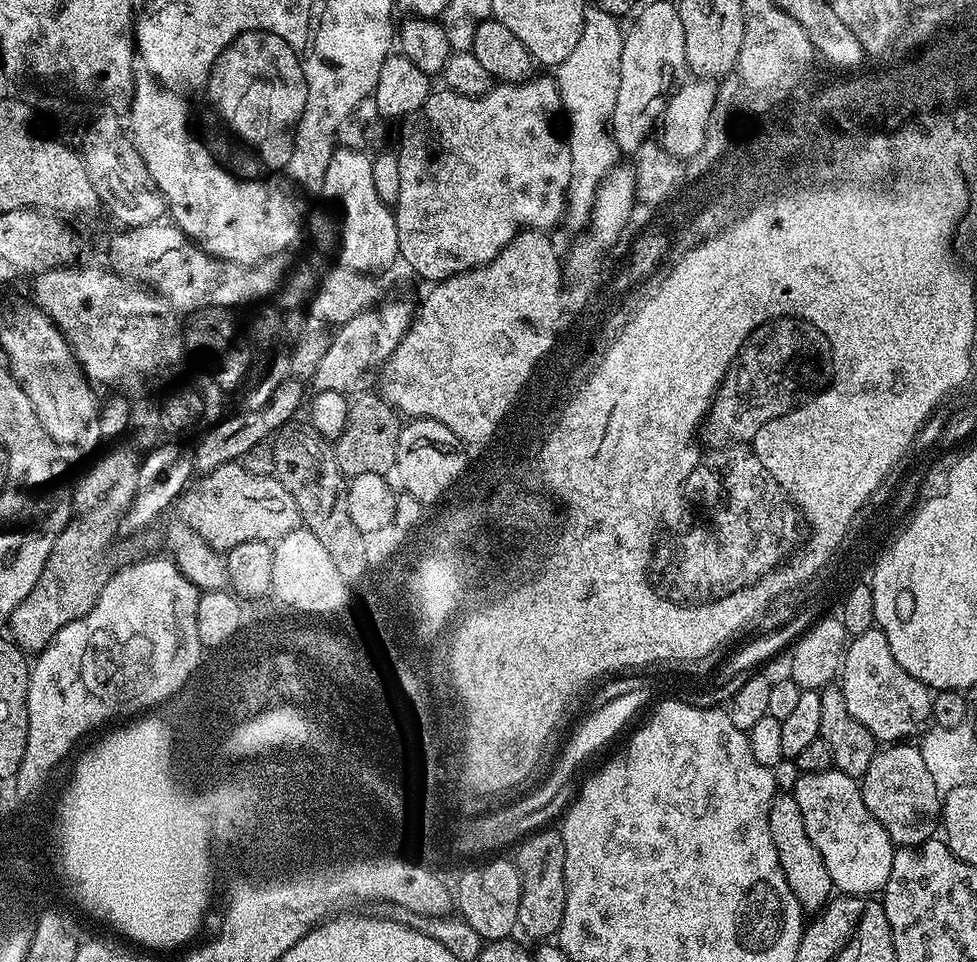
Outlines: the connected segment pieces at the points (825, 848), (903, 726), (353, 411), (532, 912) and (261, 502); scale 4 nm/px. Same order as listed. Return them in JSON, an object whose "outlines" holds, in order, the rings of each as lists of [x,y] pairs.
{"outlines":[[[[835,770],[801,774],[794,795],[802,810],[802,822],[806,822],[806,834],[810,834],[810,842],[818,846],[822,862],[830,870],[833,889],[850,896],[871,897],[879,893],[890,878],[894,845],[878,818],[866,810],[859,783]]],[[[874,626],[866,630],[866,634],[851,637],[842,655],[838,687],[846,698],[846,710],[850,710],[850,714],[854,714],[854,718],[872,732],[877,742],[907,741],[932,720],[933,693],[898,666],[890,650],[890,642],[886,642],[886,634],[881,628]]],[[[357,395],[348,410],[346,430],[334,442],[335,458],[344,475],[351,478],[358,474],[384,476],[391,473],[396,466],[401,427],[402,420],[396,409],[379,395]]],[[[537,830],[523,837],[520,849],[514,855],[516,869],[520,872],[520,901],[518,902],[519,927],[535,942],[555,937],[562,926],[566,890],[564,867],[566,850],[559,831]]],[[[233,462],[218,466],[212,472],[201,475],[185,491],[182,497],[184,512],[188,515],[187,527],[193,528],[214,551],[227,554],[232,548],[242,546],[244,542],[275,542],[281,540],[286,534],[296,531],[301,527],[299,508],[289,491],[275,475],[259,476],[250,474],[243,463]]]]}

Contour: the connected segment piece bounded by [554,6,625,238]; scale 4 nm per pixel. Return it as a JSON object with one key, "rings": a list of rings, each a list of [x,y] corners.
{"rings":[[[589,7],[578,46],[574,46],[566,62],[554,68],[554,79],[564,103],[566,135],[570,146],[570,190],[562,221],[563,235],[568,238],[574,238],[574,230],[578,230],[584,212],[592,212],[601,182],[618,164],[618,145],[612,137],[611,126],[614,102],[618,102],[618,78],[625,34],[620,24],[621,21],[605,8]]]}

